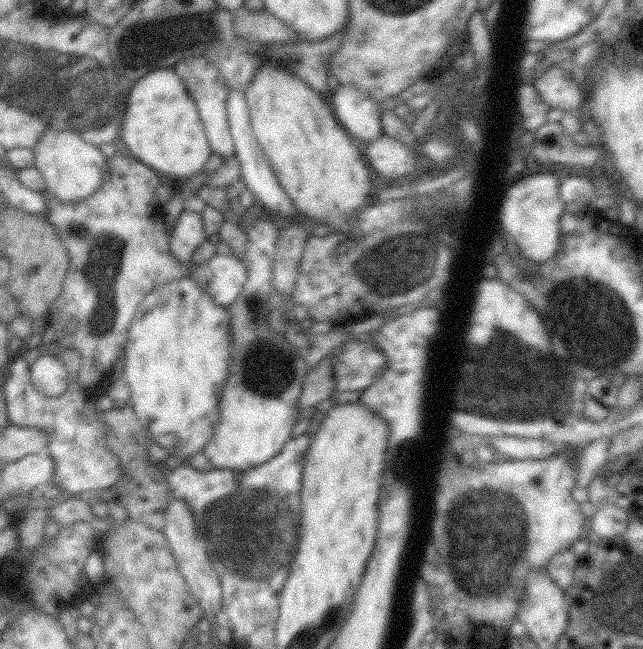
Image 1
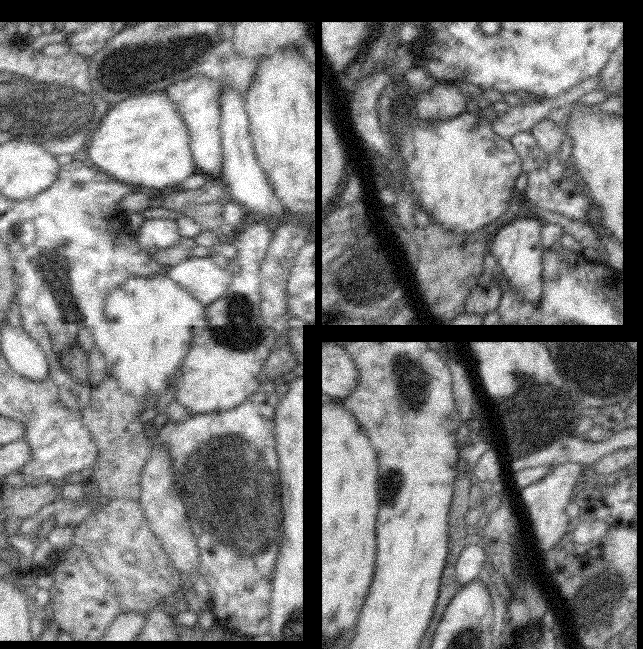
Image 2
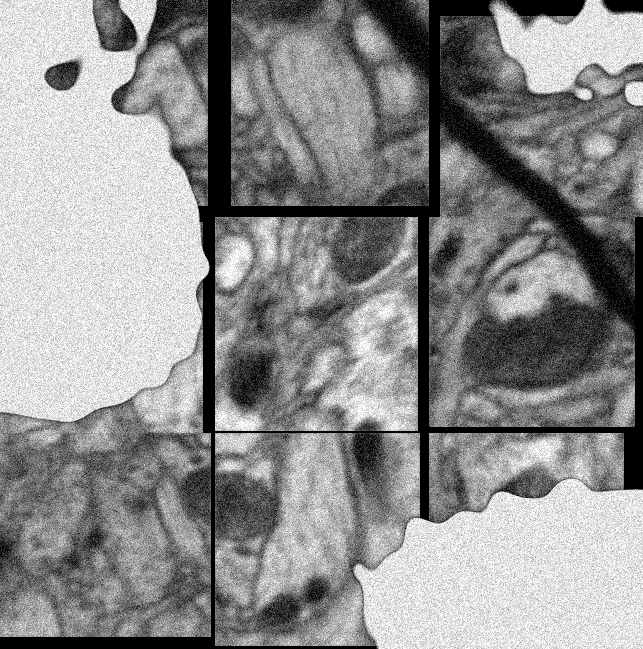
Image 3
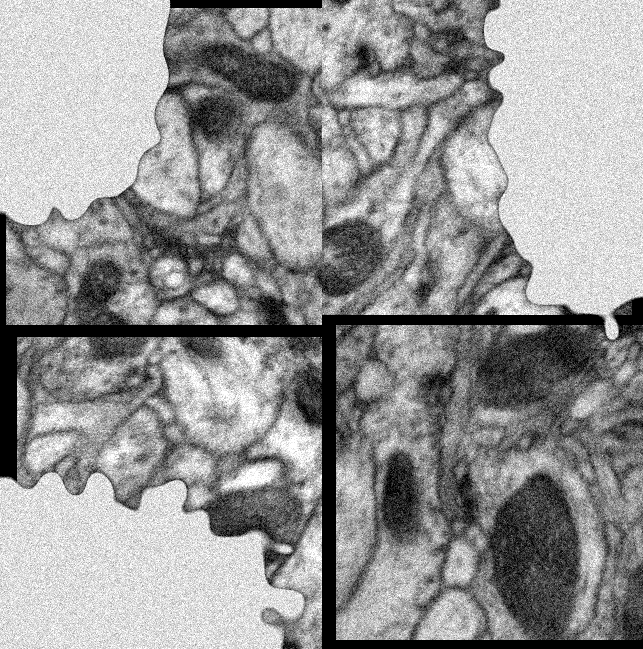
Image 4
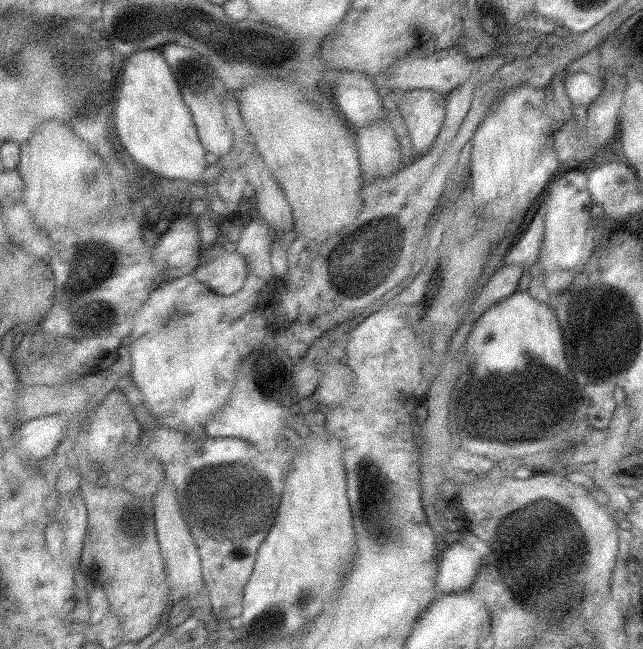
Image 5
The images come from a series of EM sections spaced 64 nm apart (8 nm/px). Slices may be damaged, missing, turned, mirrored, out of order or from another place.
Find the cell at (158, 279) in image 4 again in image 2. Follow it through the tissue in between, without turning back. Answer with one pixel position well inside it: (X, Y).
(159, 232)

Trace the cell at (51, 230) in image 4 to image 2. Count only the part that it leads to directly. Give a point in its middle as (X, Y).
(26, 171)

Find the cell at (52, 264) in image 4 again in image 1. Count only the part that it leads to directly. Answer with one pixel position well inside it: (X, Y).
(30, 201)

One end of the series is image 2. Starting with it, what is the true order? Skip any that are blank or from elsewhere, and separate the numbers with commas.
2, 1, 3, 5, 4

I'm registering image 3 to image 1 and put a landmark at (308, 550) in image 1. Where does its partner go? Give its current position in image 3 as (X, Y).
(286, 523)

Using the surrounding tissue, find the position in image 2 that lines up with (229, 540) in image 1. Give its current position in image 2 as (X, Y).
(207, 496)

